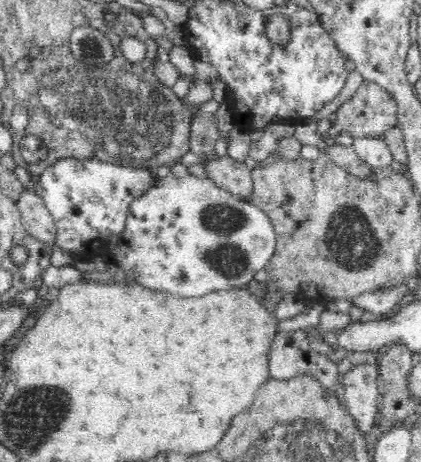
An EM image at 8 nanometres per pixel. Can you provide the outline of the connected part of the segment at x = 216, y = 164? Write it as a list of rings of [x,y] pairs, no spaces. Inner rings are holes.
[[[220,157],[208,162],[206,167],[207,176],[219,187],[235,194],[239,198],[250,195],[251,170],[243,161],[235,161],[232,157]]]

